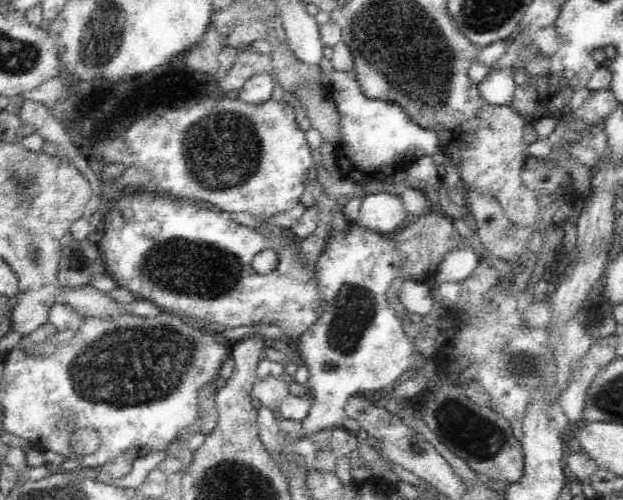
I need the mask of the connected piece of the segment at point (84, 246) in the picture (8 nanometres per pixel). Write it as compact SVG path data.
M73 241L62 248L58 273L58 284L62 288L81 288L90 285L96 276L106 275L104 256L99 244Z

